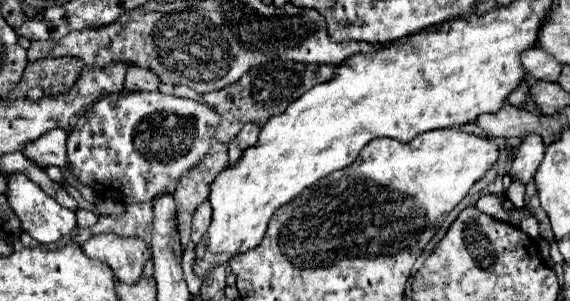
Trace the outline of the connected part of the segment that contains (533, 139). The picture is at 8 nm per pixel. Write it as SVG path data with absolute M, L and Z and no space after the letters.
M538 134L524 136L522 144L516 150L516 158L514 158L510 176L522 180L524 184L530 182L534 178L536 168L540 166L542 158L544 158L544 150L546 150L546 146L542 144L542 138Z

